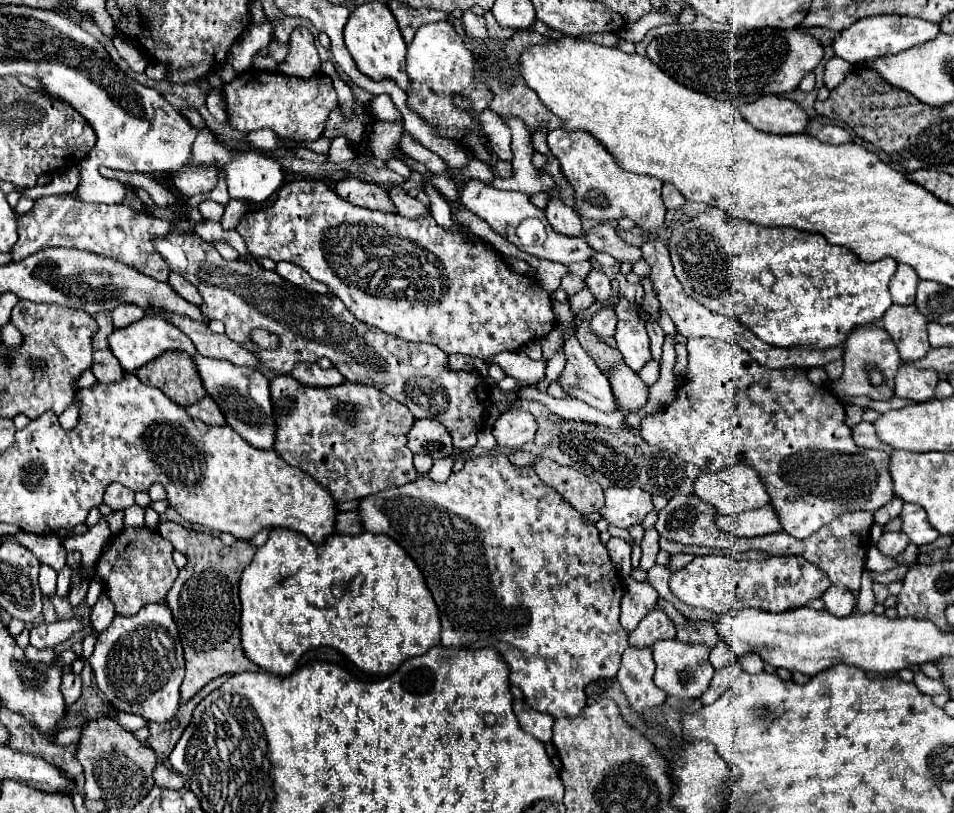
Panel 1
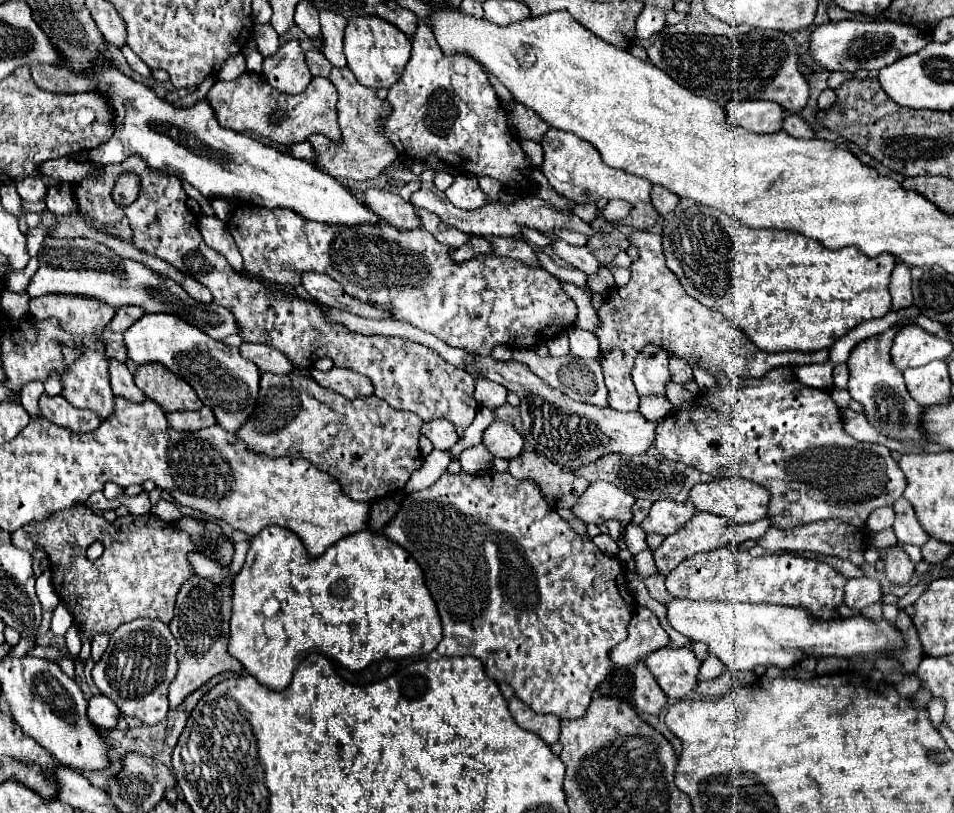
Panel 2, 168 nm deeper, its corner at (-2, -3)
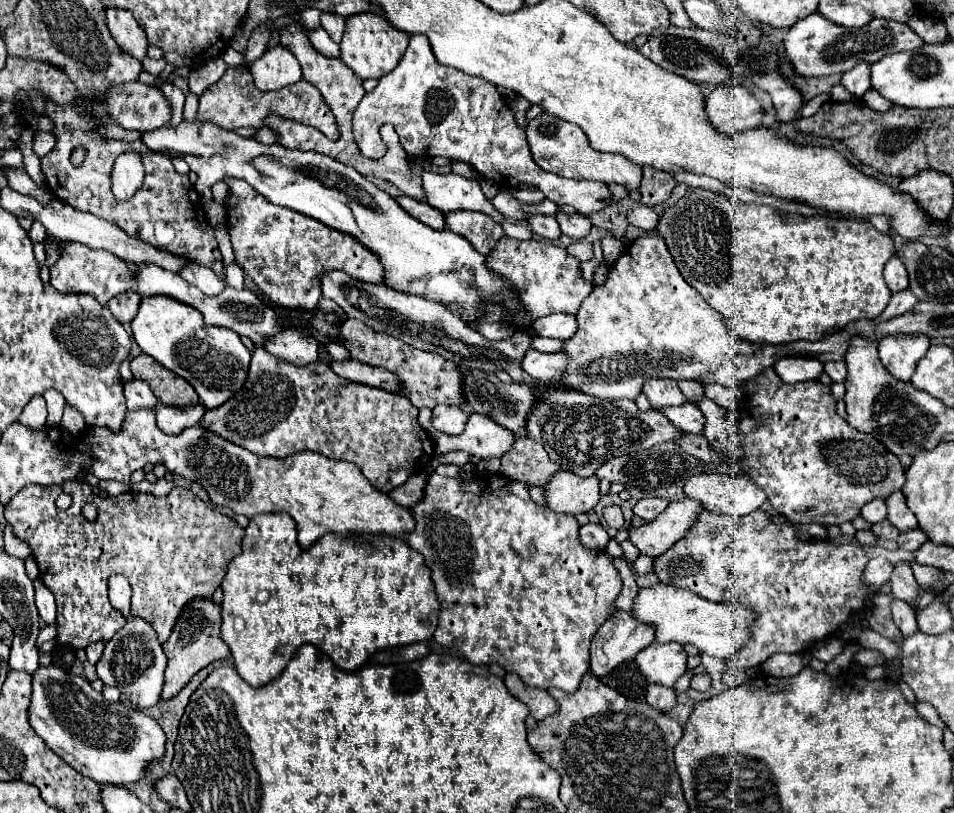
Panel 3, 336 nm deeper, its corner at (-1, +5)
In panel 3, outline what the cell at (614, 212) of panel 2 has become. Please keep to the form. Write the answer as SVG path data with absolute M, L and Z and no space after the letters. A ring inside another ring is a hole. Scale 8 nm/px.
M643 167L643 179L641 179L641 201L645 205L659 205L665 199L669 199L671 189L677 185L671 173L657 171L653 167Z

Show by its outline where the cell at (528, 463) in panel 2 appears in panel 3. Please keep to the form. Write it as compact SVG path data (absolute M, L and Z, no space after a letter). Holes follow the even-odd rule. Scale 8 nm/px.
M519 437L513 447L501 457L501 473L529 485L545 485L545 481L559 469L543 449L541 443Z

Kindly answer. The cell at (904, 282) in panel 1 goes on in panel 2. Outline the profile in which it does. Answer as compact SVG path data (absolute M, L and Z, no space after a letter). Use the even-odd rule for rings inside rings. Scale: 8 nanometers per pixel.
M898 263L892 271L890 279L890 293L892 293L892 307L906 309L912 305L912 289L910 289L910 269L904 263Z

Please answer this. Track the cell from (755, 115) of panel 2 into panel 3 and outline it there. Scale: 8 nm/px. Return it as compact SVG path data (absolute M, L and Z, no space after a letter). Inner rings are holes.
M737 83L713 89L705 97L705 113L713 129L727 135L761 127L763 121L759 101Z

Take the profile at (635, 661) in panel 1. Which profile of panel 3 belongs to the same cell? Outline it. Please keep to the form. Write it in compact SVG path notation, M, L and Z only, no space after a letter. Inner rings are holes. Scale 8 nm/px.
M651 683L647 687L645 699L653 709L659 709L663 713L671 711L675 707L675 703L677 703L677 695L675 695L673 687L663 687L663 685L655 685L655 683Z

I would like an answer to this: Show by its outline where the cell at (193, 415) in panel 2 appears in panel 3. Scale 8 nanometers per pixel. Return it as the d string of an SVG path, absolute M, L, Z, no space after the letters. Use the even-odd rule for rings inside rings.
M157 405L155 409L155 419L157 427L167 433L167 435L179 435L185 427L197 425L199 419L203 417L205 409L203 405L193 405L185 409L173 409L169 405Z

